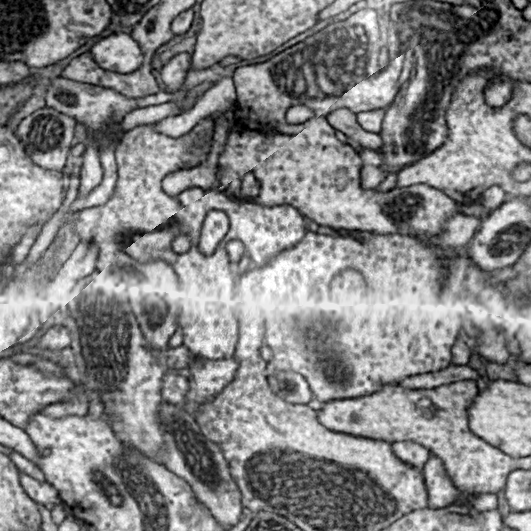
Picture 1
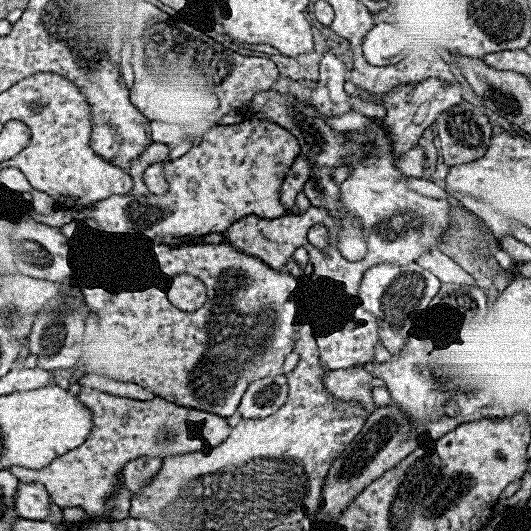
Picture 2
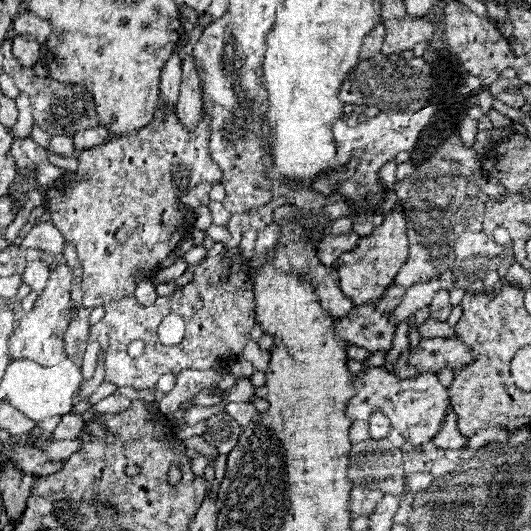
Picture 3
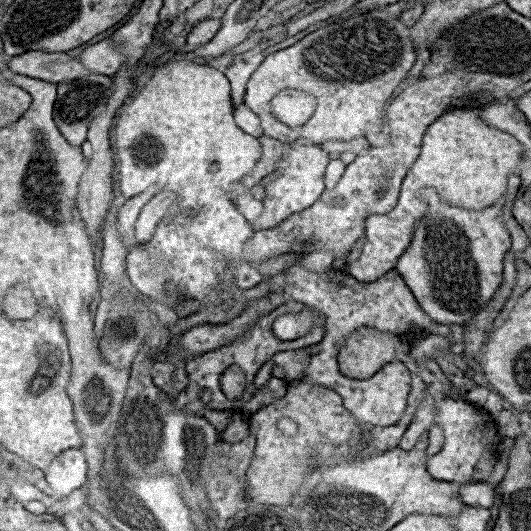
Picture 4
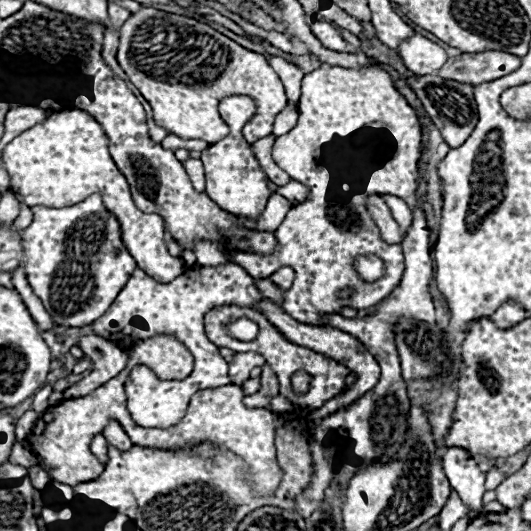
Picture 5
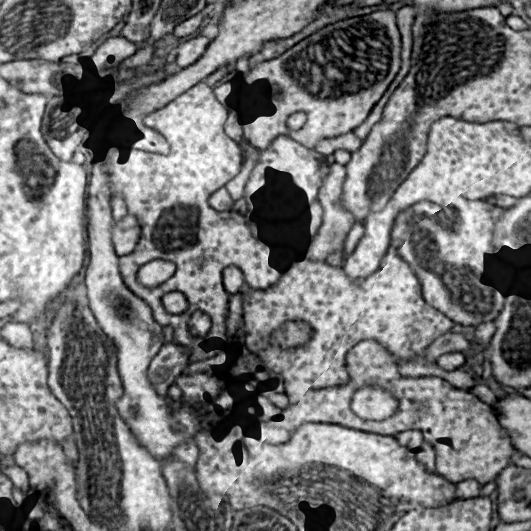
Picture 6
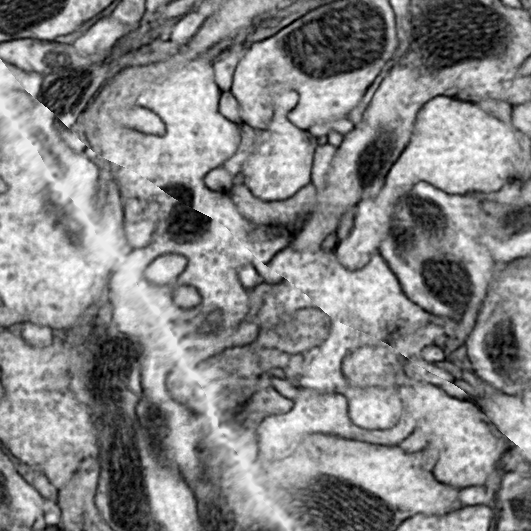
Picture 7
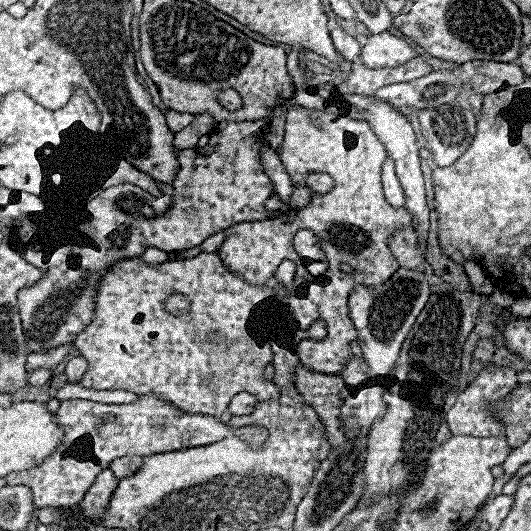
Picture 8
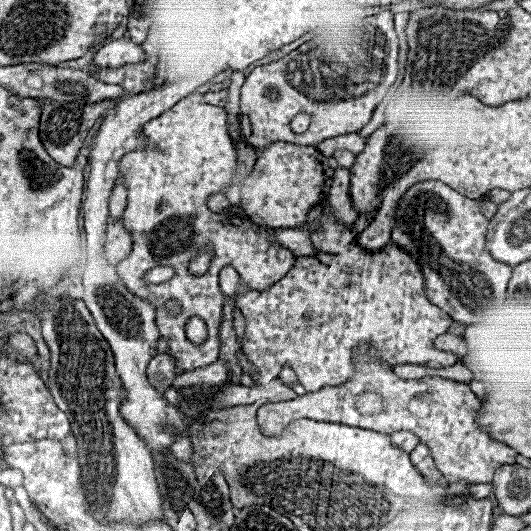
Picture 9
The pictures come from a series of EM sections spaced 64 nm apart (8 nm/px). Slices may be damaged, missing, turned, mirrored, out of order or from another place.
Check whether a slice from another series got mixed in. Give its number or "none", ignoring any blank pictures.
3

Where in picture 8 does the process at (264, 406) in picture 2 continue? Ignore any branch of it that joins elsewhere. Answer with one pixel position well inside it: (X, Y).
(241, 404)

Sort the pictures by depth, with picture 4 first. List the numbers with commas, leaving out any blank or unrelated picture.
4, 5, 7, 6, 9, 8, 1, 2

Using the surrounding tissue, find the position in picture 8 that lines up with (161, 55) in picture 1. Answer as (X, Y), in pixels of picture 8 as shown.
(360, 37)

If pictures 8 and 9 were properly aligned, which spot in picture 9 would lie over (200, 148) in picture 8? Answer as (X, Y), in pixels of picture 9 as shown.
(335, 168)

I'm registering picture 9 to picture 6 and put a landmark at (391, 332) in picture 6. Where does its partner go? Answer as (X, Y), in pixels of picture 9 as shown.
(391, 328)

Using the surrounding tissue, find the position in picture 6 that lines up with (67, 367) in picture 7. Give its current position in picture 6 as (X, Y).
(46, 361)

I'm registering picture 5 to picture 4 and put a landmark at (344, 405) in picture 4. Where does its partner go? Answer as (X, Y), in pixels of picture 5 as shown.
(186, 405)

